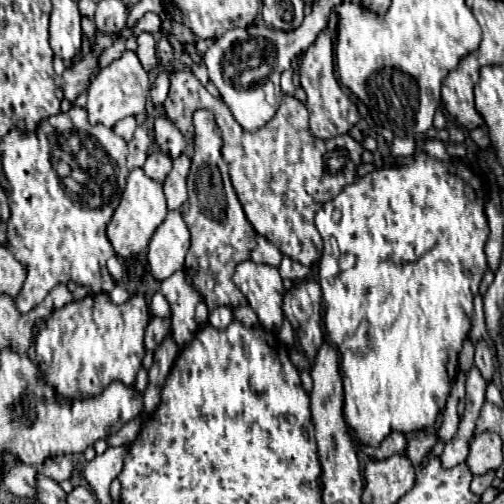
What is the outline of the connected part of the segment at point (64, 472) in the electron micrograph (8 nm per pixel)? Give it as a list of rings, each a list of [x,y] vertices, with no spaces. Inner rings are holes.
[[[55,457],[55,459],[49,459],[43,463],[43,467],[39,469],[45,477],[61,483],[61,481],[67,481],[71,477],[71,471],[73,471],[73,463],[69,457]]]

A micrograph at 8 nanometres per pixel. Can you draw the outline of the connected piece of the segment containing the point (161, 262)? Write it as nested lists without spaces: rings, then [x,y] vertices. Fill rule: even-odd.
[[[169,211],[167,219],[157,227],[155,235],[149,241],[149,267],[155,279],[163,281],[175,271],[183,269],[185,255],[189,251],[189,229],[181,219],[179,211]]]

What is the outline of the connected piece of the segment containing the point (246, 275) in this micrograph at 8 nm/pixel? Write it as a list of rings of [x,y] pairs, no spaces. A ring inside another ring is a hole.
[[[241,261],[235,267],[233,283],[247,297],[257,317],[261,317],[259,323],[267,331],[277,333],[283,323],[281,299],[285,293],[279,269],[269,265],[259,265],[253,261]]]

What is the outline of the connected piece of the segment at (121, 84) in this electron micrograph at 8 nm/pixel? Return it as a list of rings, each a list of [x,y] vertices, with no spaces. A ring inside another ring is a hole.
[[[125,51],[121,59],[113,61],[93,79],[87,95],[87,107],[85,107],[89,113],[89,123],[115,127],[115,123],[123,117],[129,117],[129,115],[135,117],[145,113],[145,101],[147,101],[149,89],[151,89],[151,83],[147,79],[147,71],[141,67],[137,55],[133,51]]]

